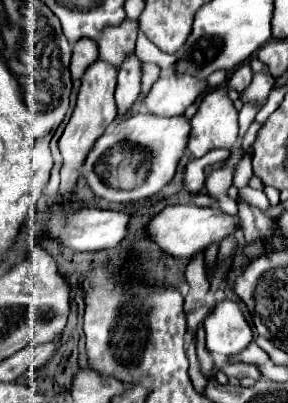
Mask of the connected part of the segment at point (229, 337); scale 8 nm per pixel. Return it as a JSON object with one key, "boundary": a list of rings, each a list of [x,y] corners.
{"boundary":[[[231,300],[219,302],[203,326],[207,332],[207,350],[221,358],[237,356],[253,342],[253,332],[247,320],[237,302]]]}

